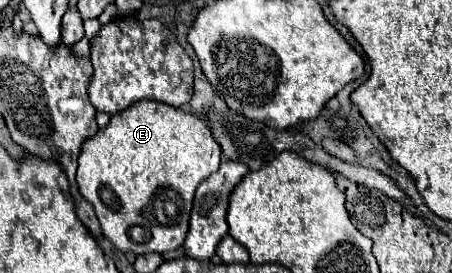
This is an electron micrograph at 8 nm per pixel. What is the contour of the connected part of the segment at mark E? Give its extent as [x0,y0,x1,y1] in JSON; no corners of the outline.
[76,99,220,253]

